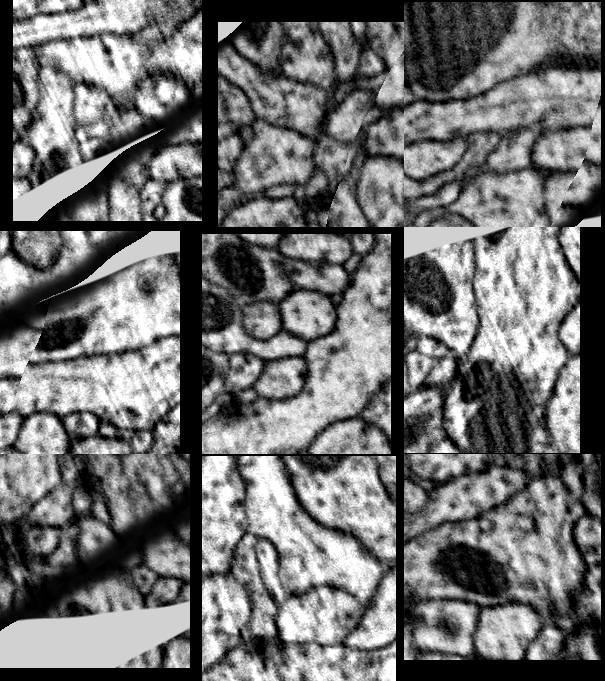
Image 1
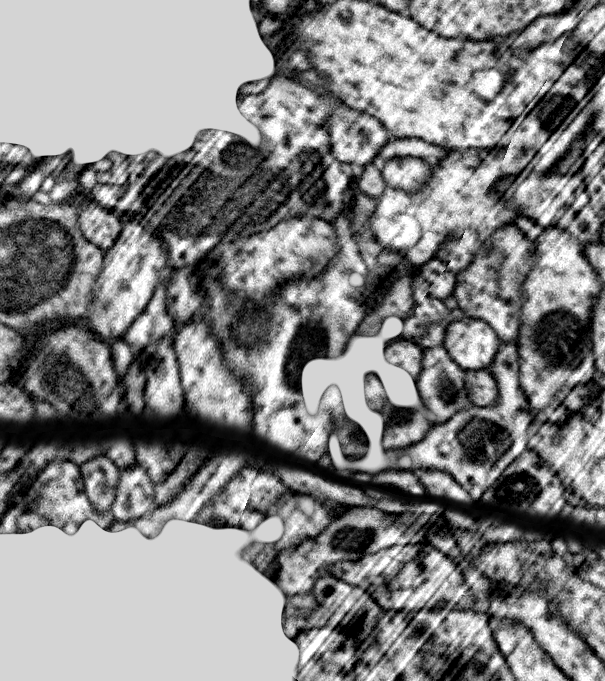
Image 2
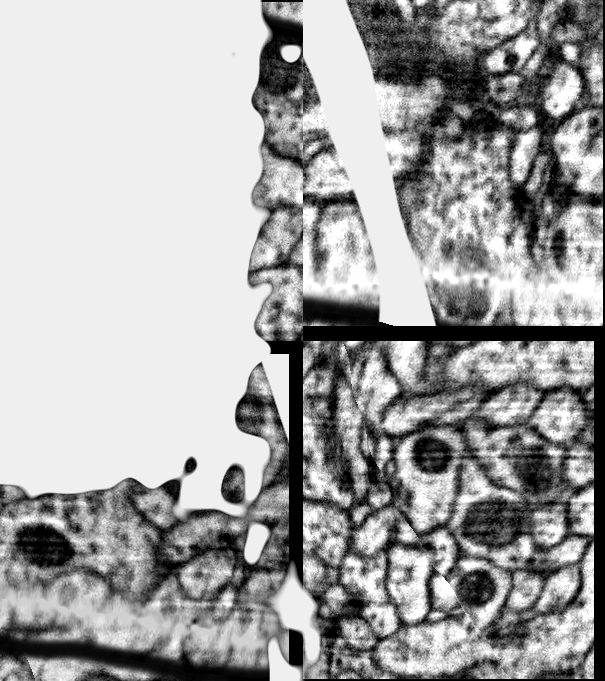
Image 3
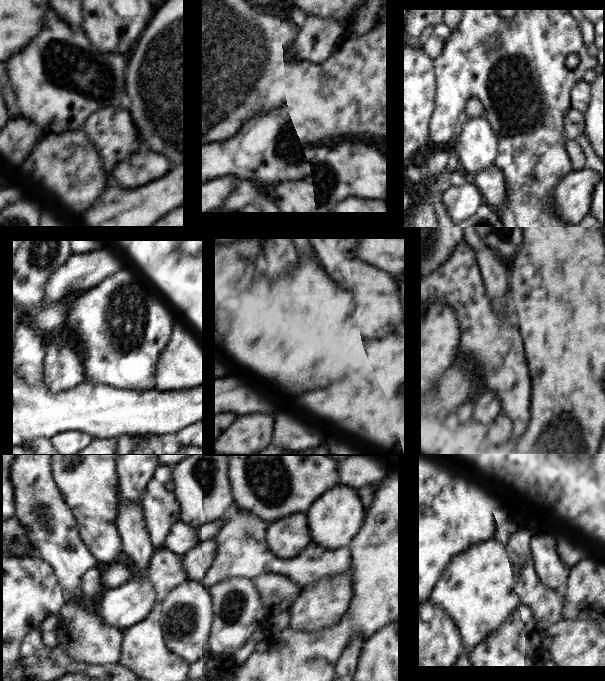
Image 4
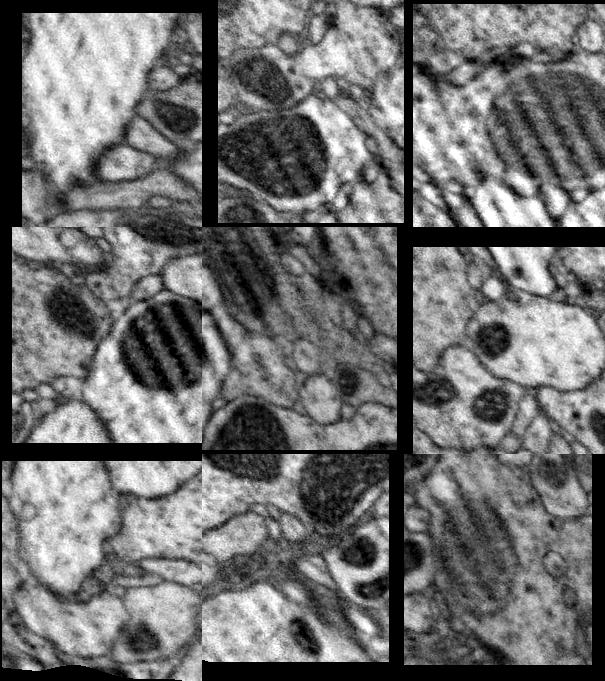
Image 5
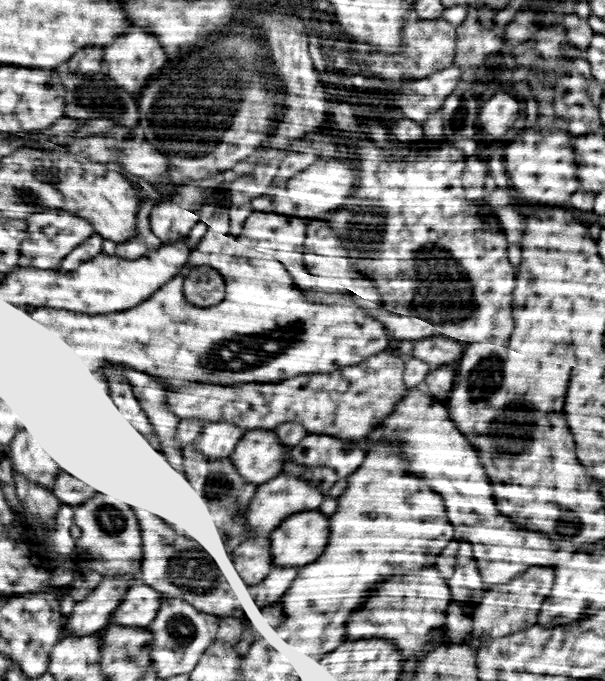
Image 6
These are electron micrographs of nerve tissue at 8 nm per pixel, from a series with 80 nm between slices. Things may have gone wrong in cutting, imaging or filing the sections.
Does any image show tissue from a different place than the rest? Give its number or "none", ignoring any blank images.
5

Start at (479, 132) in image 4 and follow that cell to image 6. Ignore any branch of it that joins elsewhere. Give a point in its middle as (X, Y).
(497, 116)

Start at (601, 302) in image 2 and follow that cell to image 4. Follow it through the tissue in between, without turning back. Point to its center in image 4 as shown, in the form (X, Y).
(392, 676)

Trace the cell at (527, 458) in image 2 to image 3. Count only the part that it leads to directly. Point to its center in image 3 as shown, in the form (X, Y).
(477, 594)

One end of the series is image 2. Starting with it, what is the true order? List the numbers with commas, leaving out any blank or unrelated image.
2, 6, 3, 1, 4

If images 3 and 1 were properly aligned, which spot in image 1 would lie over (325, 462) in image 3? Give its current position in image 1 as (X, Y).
(309, 36)

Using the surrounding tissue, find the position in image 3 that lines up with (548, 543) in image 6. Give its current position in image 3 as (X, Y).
(301, 181)

